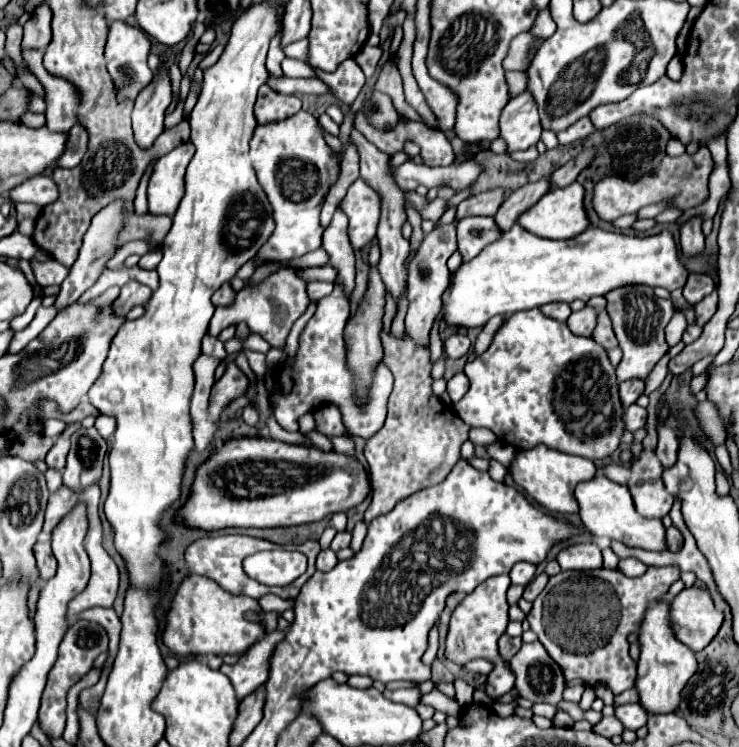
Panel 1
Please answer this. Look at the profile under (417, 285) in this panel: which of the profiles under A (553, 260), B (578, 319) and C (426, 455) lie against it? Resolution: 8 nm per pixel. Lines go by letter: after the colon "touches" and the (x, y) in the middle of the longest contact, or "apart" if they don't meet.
A: touches (445, 290)
B: apart
C: touches (414, 343)

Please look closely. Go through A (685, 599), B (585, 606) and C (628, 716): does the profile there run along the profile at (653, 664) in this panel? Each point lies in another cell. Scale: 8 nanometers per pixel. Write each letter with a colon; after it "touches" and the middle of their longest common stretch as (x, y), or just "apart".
A: touches (674, 633)
B: touches (646, 609)
C: touches (644, 708)

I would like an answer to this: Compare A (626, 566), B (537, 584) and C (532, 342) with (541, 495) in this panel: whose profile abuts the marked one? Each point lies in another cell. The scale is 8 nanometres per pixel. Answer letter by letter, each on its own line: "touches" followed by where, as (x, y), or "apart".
A: apart
B: apart
C: touches (558, 451)

